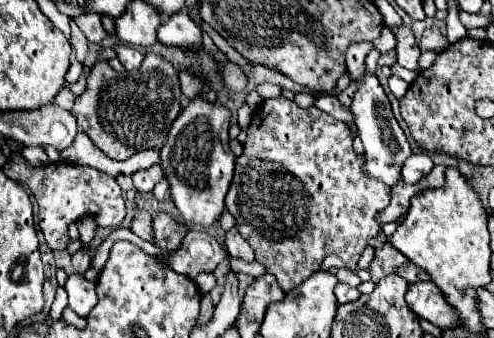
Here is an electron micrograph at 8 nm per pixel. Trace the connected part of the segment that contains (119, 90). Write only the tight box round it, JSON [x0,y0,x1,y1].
[72,54,182,160]

